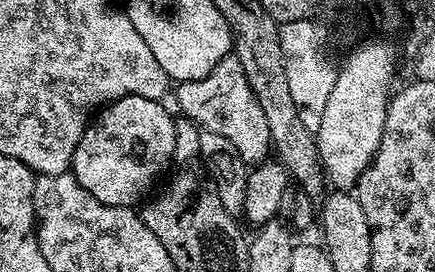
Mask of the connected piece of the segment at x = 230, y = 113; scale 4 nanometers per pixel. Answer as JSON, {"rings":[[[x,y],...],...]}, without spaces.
{"rings":[[[234,56],[223,58],[217,68],[202,80],[178,83],[174,87],[173,98],[174,94],[176,104],[183,109],[180,110],[182,117],[190,118],[204,130],[225,136],[225,140],[237,148],[243,162],[258,164],[268,161],[272,153],[269,120],[265,120],[265,112],[261,112],[261,104],[257,104],[257,96],[253,88],[249,88],[249,80]]]}

